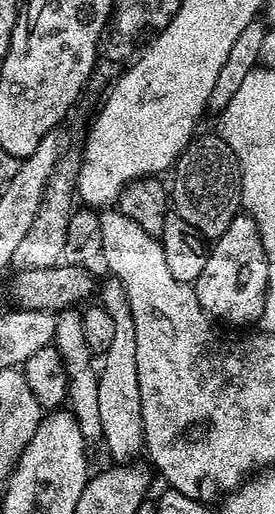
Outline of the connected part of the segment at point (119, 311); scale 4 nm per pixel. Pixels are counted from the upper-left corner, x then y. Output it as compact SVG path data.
M108 279L101 291L98 293L99 304L114 319L114 340L110 342L109 349L102 354L101 363L98 365L98 415L101 417L102 445L108 448L108 453L116 463L128 463L133 460L136 452L144 449L144 424L140 414L140 384L138 383L138 345L134 343L134 321L130 315L130 307L126 299L126 293L115 279Z

